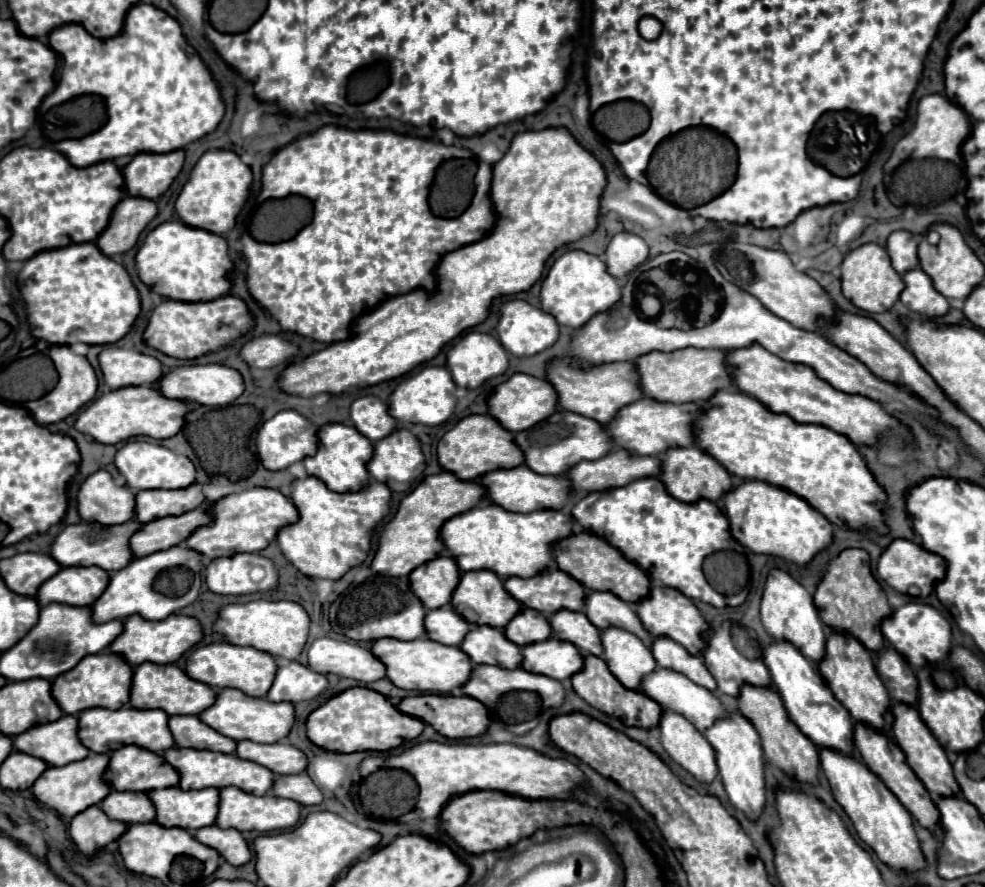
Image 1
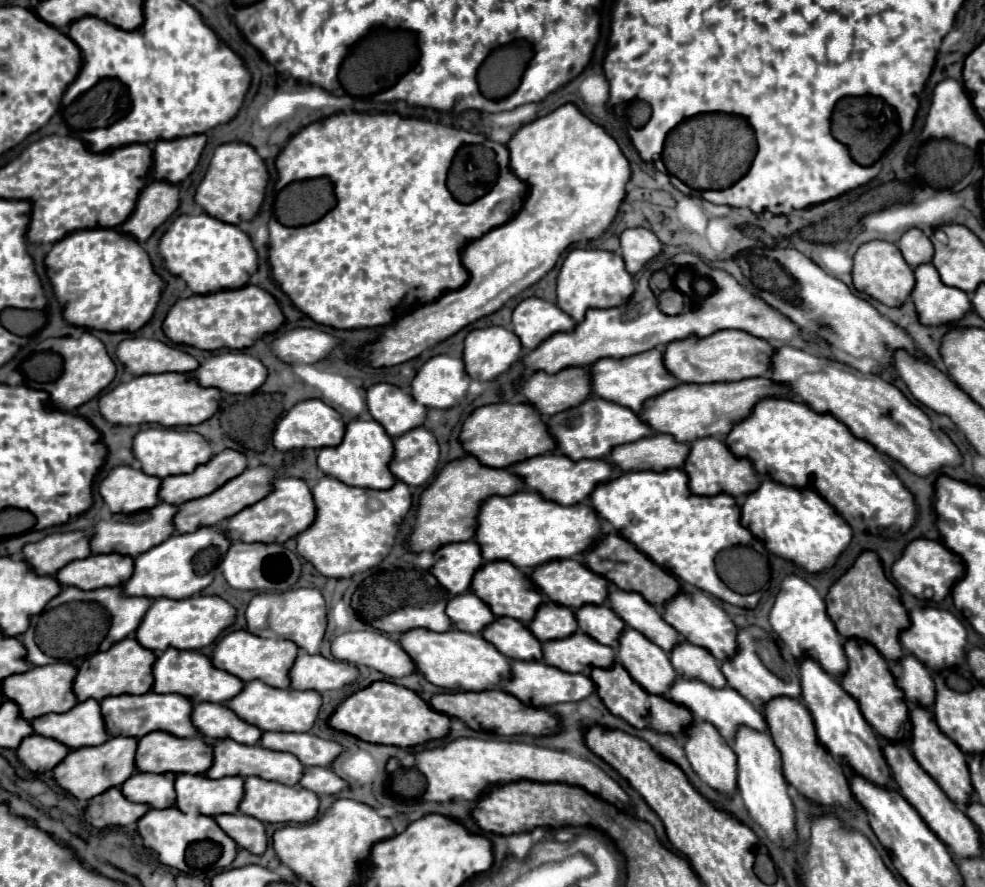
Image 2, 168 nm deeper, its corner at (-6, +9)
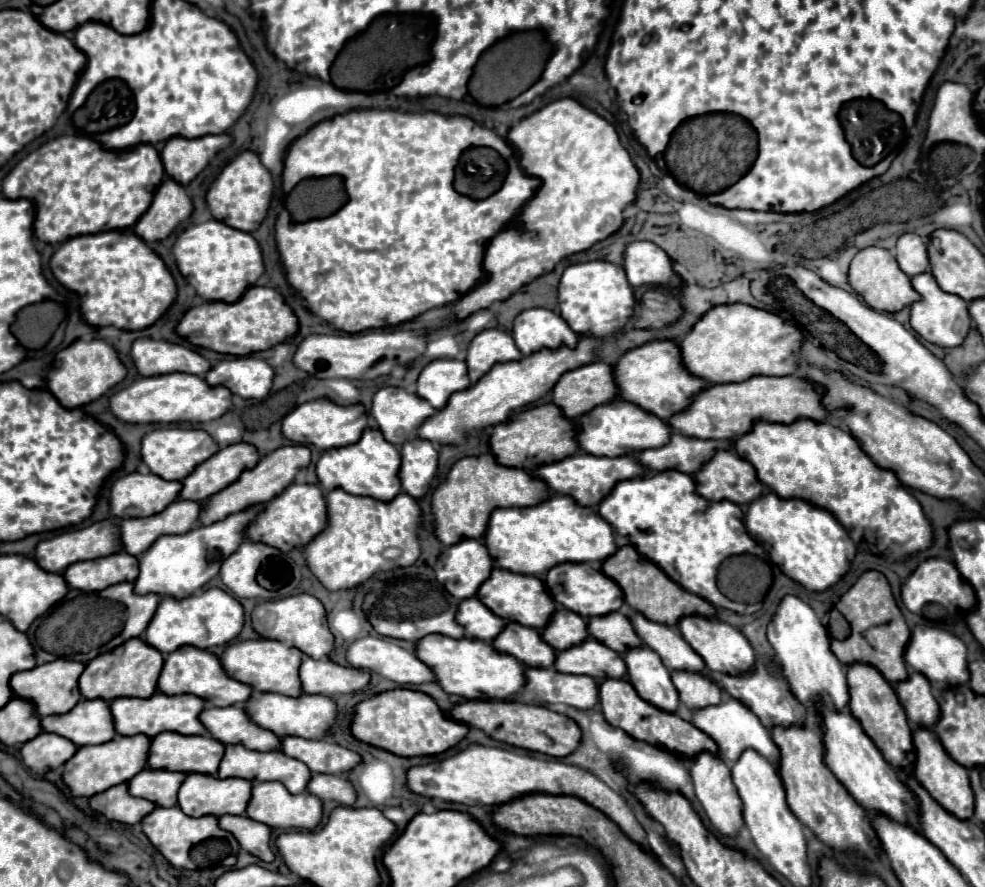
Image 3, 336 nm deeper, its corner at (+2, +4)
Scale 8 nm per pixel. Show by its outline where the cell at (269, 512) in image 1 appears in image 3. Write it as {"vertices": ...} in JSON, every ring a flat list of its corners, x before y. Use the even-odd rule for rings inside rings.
{"vertices":[[289,485,279,497,269,501,257,519,247,527,251,541,263,541,275,545,279,551,289,553,295,547,305,547,315,535,327,527,327,503,325,493,317,485]]}

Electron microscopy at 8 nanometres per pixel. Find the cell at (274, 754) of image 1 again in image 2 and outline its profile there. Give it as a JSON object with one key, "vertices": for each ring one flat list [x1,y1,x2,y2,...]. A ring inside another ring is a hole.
{"vertices":[[263,732,259,744,269,750,289,752,299,758,303,766,331,766,335,756,341,754,337,742,321,740,309,732,305,734,285,734,285,732]]}

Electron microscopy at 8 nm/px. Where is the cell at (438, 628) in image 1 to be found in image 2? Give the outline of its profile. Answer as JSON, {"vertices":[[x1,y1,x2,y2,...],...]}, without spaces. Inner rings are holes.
{"vertices":[[465,592,465,594,451,598,447,602,445,612,447,612,453,628,471,632,471,634,479,634,483,630,483,626,487,626,495,620,493,612,473,592]]}

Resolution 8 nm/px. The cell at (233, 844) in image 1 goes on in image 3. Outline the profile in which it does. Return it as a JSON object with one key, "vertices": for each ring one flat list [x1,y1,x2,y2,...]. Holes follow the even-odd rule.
{"vertices":[[223,815,219,817,219,825,231,831,239,845,261,861,275,861,275,853,271,849,271,827,259,821,251,821,247,815]]}

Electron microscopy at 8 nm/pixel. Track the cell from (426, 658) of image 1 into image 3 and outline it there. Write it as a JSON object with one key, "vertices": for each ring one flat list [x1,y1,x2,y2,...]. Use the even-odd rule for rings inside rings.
{"vertices":[[427,635,417,643,417,657,431,665,437,675,437,683,453,695,465,699,483,699,483,701,505,701,511,695,519,693,525,683,525,667,513,655,499,653,489,641,481,639,451,639,445,635]]}

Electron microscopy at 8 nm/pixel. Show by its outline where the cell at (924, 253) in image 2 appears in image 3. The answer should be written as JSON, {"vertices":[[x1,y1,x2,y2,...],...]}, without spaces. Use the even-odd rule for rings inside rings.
{"vertices":[[905,233,897,241,897,263,903,273,909,277,915,277,919,273,925,273,929,269,929,257,927,247,923,239,915,233]]}

